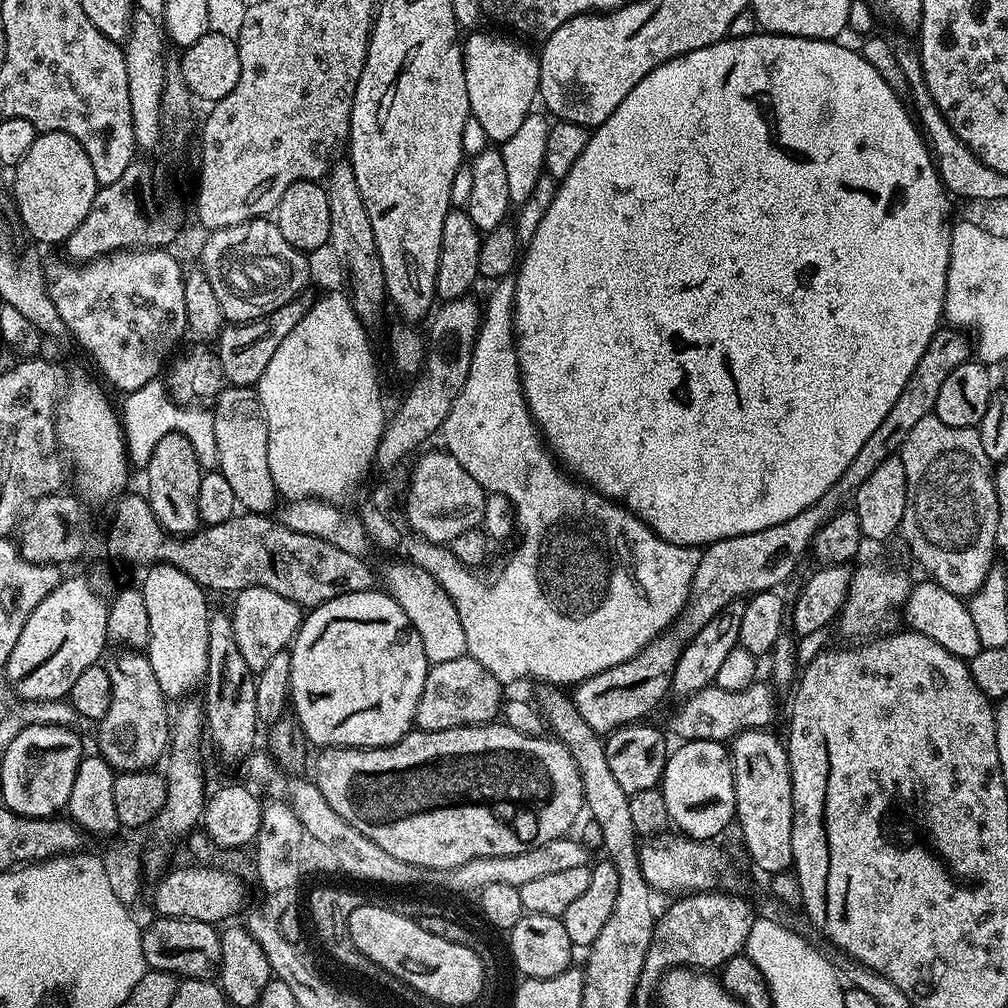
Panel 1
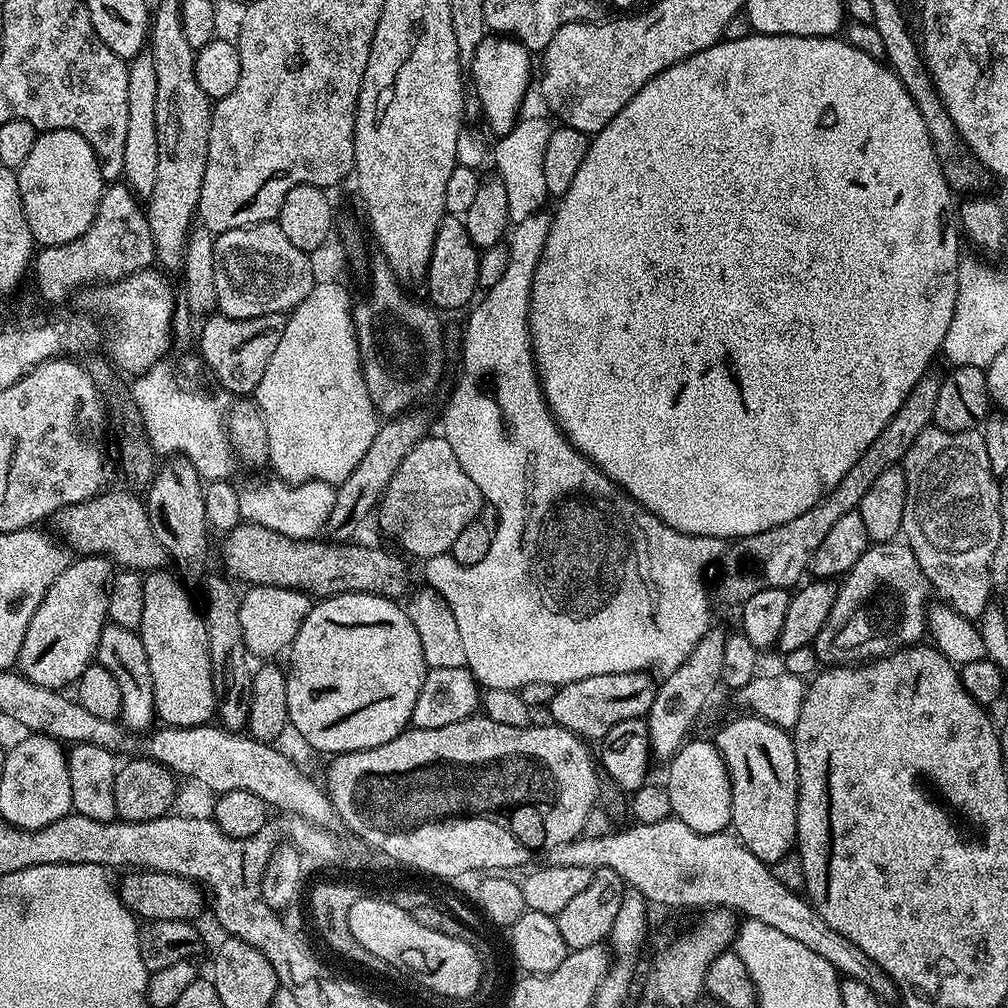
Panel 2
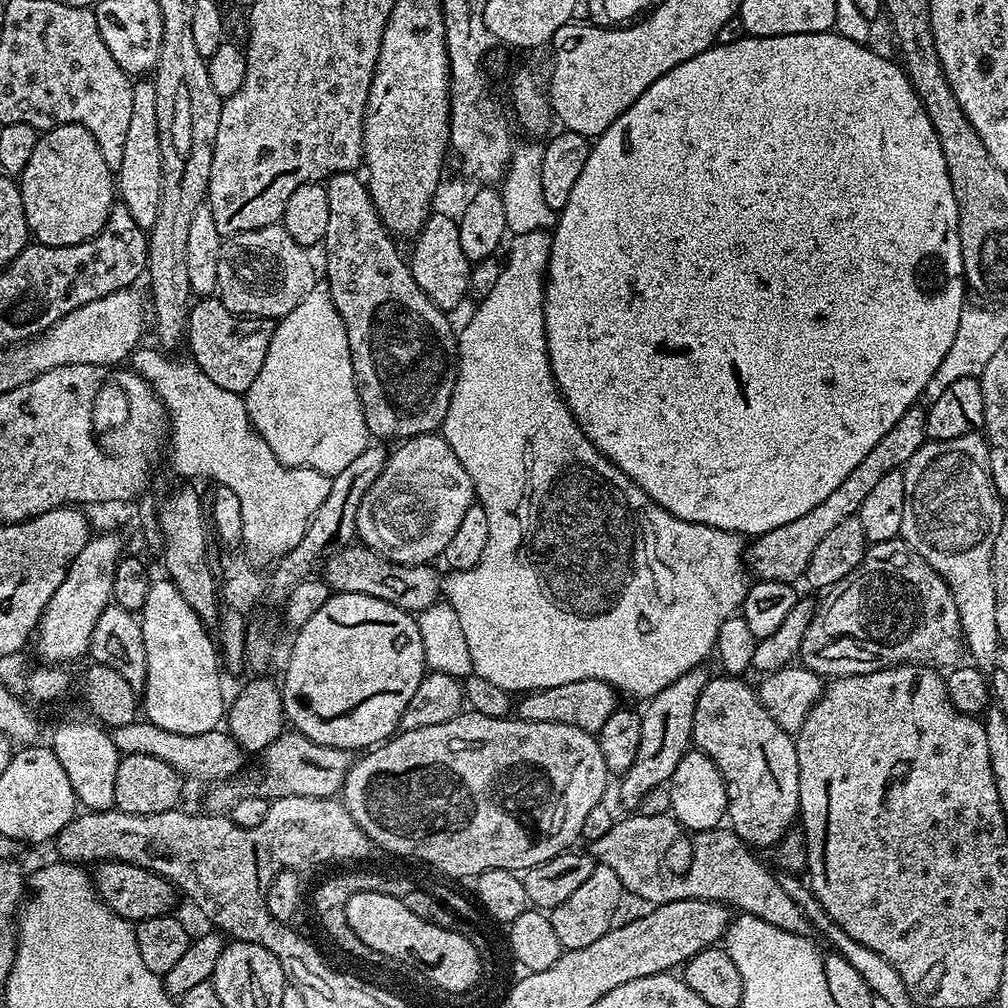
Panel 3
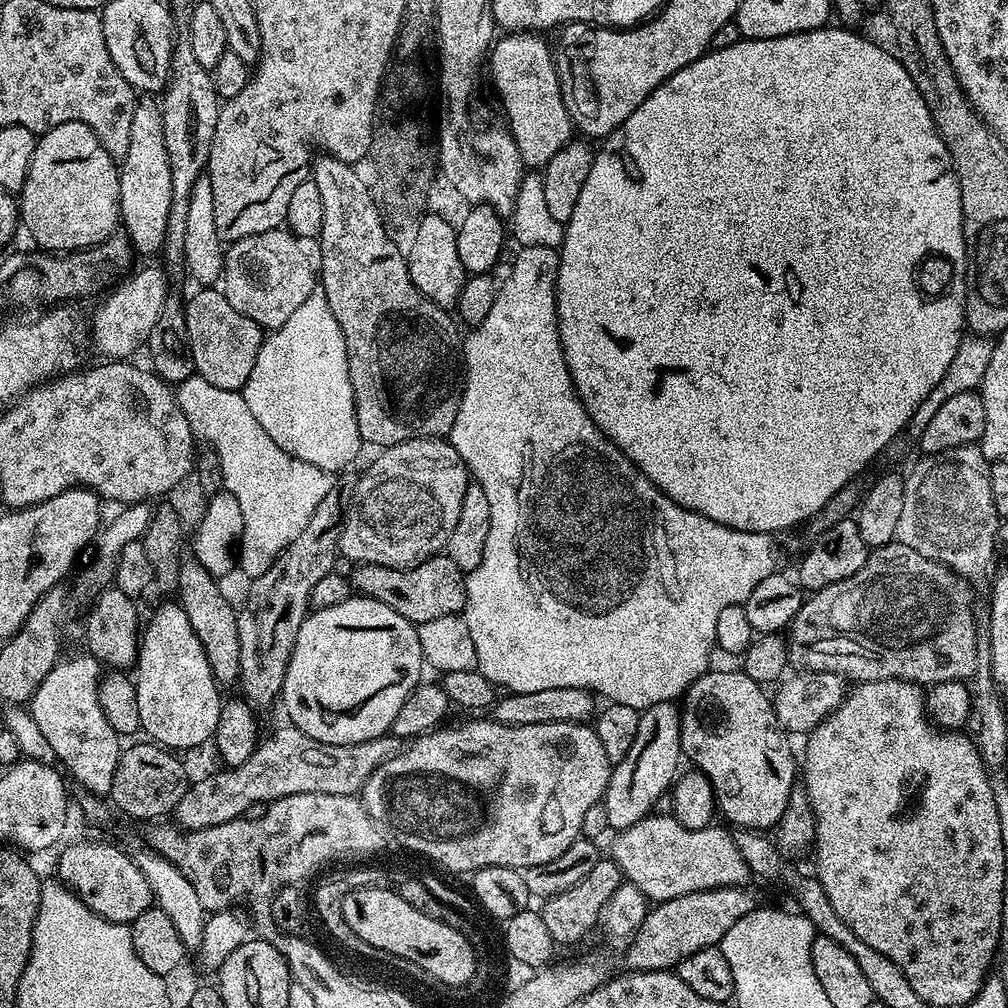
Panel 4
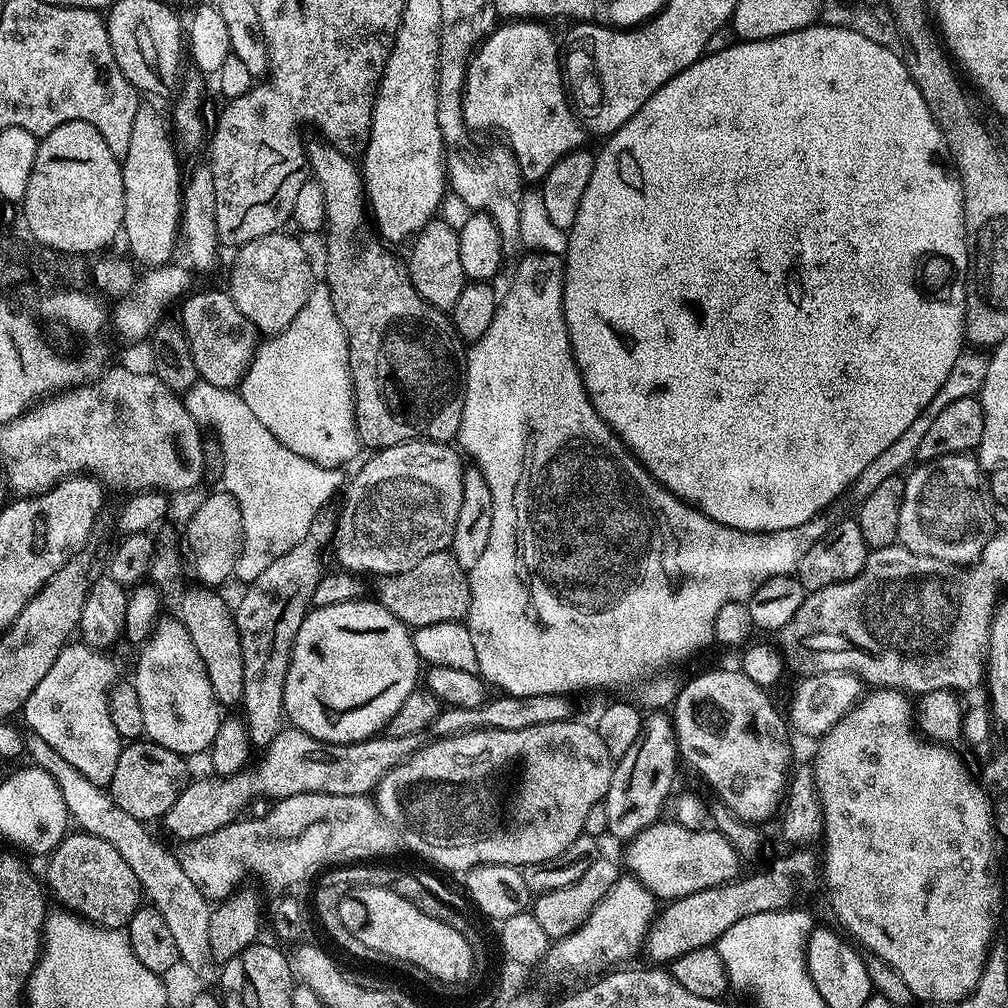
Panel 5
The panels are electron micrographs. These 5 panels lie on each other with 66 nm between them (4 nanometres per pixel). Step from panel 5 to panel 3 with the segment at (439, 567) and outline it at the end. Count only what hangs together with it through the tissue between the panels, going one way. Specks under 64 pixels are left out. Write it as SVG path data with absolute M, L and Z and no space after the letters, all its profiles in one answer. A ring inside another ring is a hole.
M349 546L324 561L322 579L333 593L366 594L390 602L404 612L419 614L441 599L442 576L434 569L432 564L395 564L378 555L373 548Z

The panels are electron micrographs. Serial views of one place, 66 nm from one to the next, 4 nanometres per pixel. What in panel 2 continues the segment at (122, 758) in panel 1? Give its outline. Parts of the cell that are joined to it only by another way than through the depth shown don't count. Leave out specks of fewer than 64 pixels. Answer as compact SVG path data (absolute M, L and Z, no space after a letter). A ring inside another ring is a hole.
M108 622L101 632L100 641L94 657L95 663L106 666L110 674L118 681L120 691L119 719L129 730L148 730L156 720L154 706L154 682L150 678L150 662L146 658L146 650L140 641L139 631L123 628Z

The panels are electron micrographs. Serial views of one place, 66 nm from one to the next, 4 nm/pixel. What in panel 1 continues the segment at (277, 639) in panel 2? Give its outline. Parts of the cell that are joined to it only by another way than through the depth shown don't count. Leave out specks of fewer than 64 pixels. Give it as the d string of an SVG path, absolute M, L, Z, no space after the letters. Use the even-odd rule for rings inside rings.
M254 586L235 593L233 600L236 601L233 602L232 608L230 607L230 615L239 653L242 654L252 673L261 672L270 663L270 658L274 658L274 654L285 651L296 639L296 632L300 628L302 619L302 609L290 598L274 594L274 590L266 590L262 586Z

